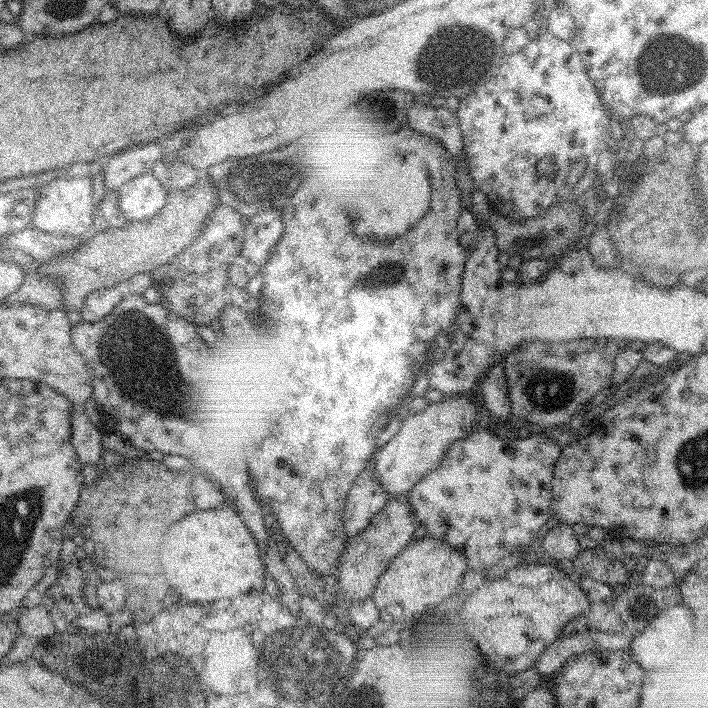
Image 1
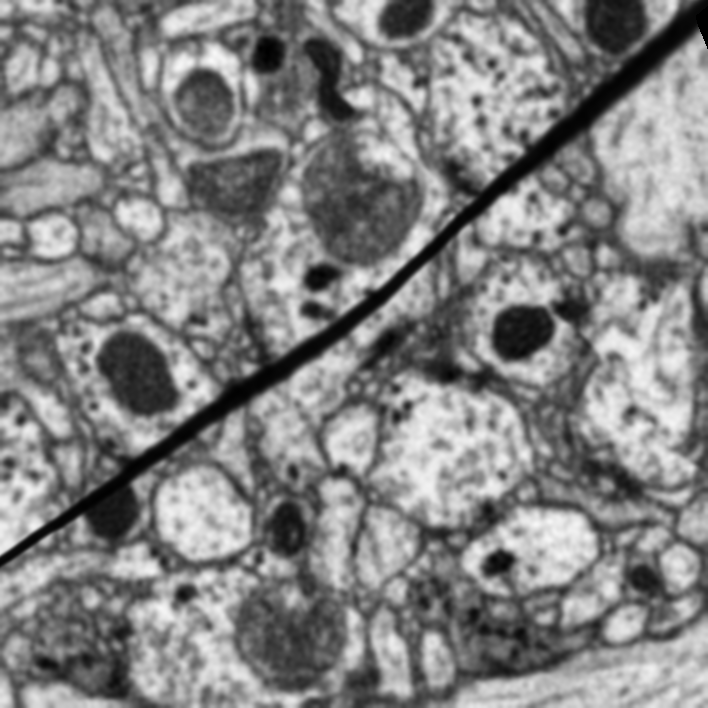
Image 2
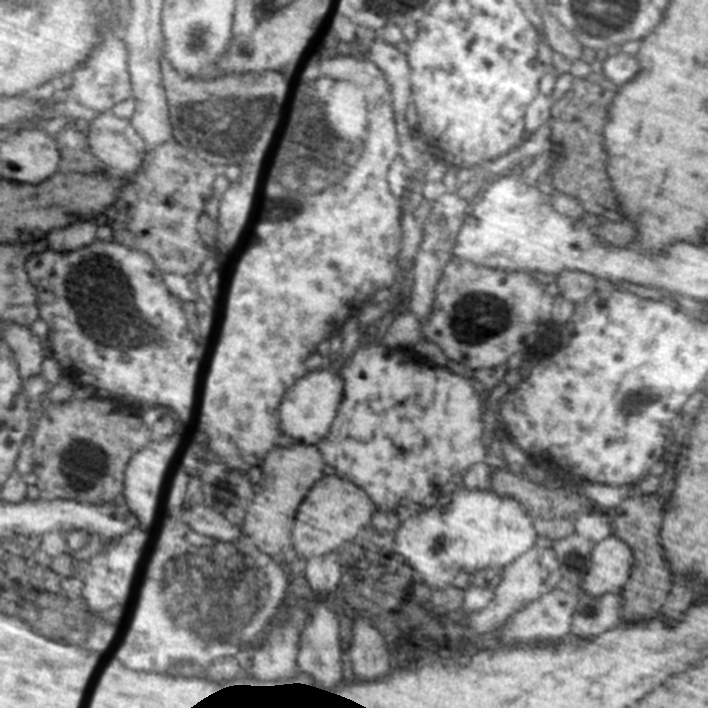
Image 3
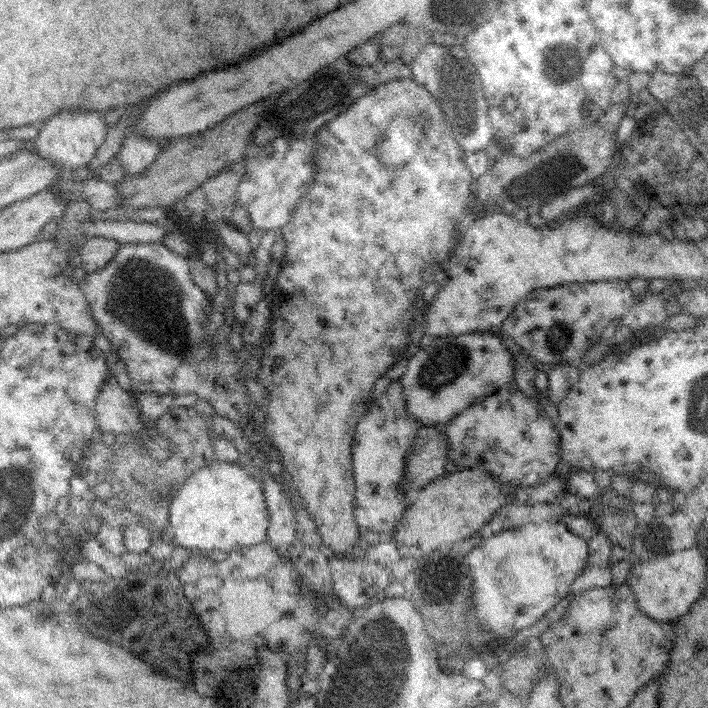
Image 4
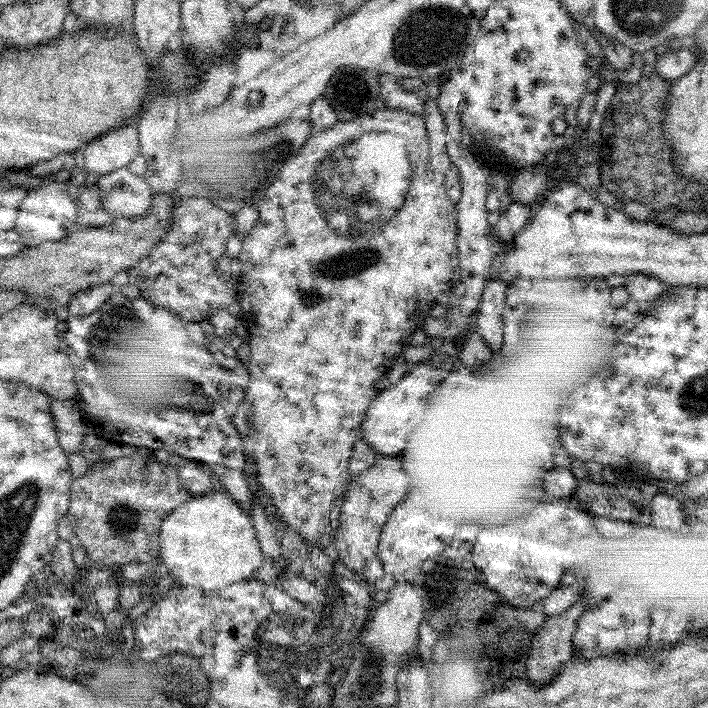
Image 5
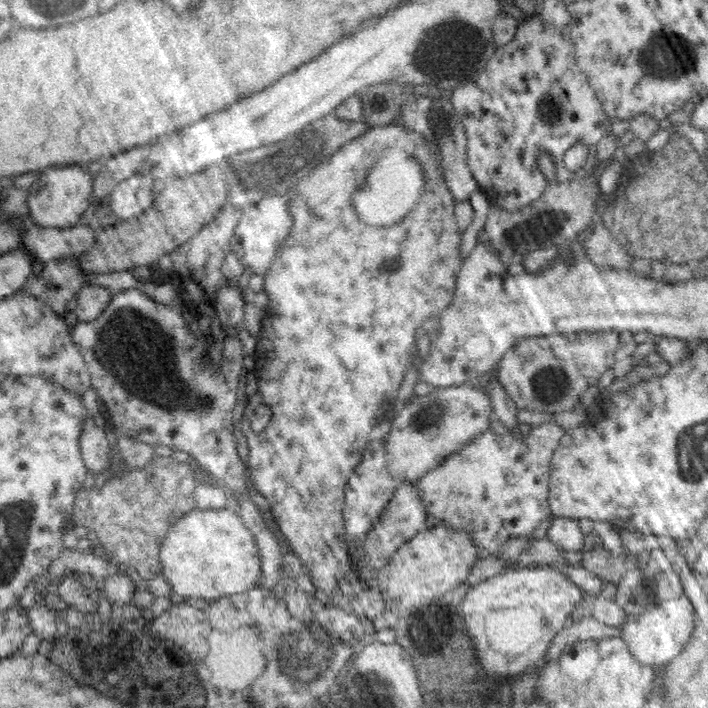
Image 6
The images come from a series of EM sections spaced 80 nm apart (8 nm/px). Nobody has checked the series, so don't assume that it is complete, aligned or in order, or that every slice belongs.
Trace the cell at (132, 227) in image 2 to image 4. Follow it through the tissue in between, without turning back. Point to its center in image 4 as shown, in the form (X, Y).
(138, 151)

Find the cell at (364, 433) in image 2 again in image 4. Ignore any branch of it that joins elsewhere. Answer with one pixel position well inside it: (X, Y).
(449, 377)

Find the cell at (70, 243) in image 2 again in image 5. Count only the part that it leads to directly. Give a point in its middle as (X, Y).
(47, 214)

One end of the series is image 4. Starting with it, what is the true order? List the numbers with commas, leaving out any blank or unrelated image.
4, 6, 1, 5, 3, 2

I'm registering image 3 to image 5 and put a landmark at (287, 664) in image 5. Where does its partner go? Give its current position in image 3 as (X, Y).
(202, 602)

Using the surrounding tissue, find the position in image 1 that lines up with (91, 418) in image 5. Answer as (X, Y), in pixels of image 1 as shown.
(99, 422)

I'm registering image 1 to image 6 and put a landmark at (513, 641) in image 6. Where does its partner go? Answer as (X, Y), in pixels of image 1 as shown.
(512, 649)

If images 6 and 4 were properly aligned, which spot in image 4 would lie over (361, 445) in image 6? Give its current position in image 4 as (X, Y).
(371, 396)

